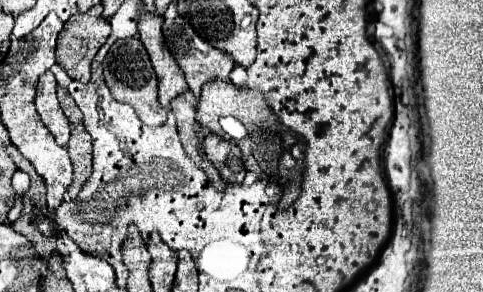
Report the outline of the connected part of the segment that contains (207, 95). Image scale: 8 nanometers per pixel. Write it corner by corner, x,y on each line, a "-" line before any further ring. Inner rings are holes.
221,78
213,80
213,82
207,82
201,90
201,96
199,96
199,102
197,102
197,108
195,108
195,118
197,122
207,128
209,132
213,134
219,134
223,136
221,128
219,128
219,118
221,116
235,116
237,120
243,122
243,126
247,128
247,136
243,140
237,142
237,146
241,148
243,156
245,156
245,168
251,170
253,174
257,174
259,180
275,180
275,182
287,182
287,190
283,194
283,200
281,200
281,208
287,208
291,206
295,200
297,200
297,194
299,194
299,176
301,174
291,174
291,170
287,170
283,164
281,164
281,158
285,154
285,136
291,136
293,132
289,132
289,128
285,128
281,124
281,120
277,118
277,114
271,110
271,106
265,102
265,96
259,92
259,90
247,90
247,88
237,88
231,80
225,82

